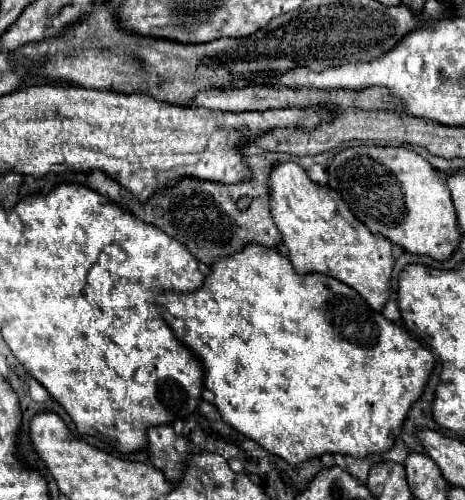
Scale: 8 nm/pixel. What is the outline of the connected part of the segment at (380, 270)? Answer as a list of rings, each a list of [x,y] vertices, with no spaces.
[[[279,163],[275,171],[271,171],[271,217],[283,237],[283,245],[287,247],[287,257],[295,271],[303,273],[325,273],[341,283],[349,285],[355,289],[375,311],[383,309],[383,303],[389,299],[389,279],[391,279],[391,269],[393,269],[393,255],[391,255],[391,241],[383,239],[381,235],[371,233],[353,213],[351,209],[343,203],[337,191],[331,191],[327,187],[327,195],[321,193],[323,187],[319,183],[313,183],[303,167],[297,163]]]

